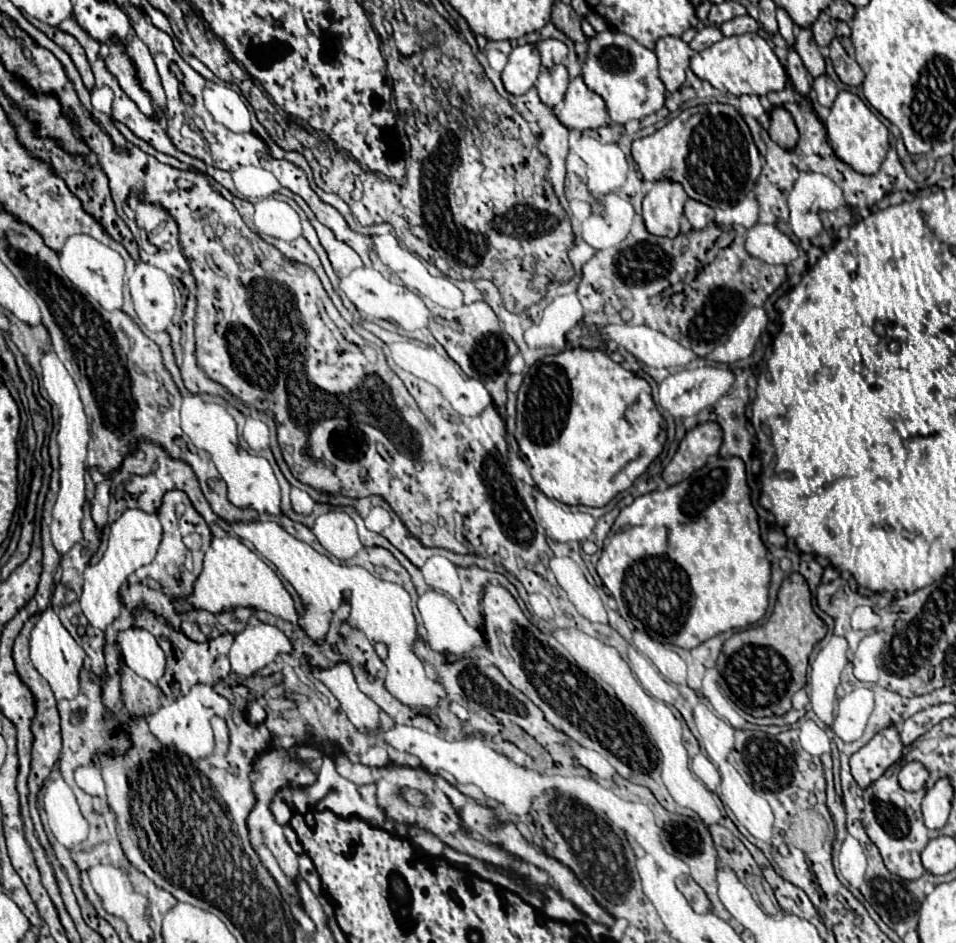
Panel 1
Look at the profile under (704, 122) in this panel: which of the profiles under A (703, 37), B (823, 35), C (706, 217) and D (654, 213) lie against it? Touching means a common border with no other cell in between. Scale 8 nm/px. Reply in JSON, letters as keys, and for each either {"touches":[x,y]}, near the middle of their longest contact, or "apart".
{"A":"apart","B":"apart","C":{"touches":[702,203]},"D":{"touches":[676,183]}}

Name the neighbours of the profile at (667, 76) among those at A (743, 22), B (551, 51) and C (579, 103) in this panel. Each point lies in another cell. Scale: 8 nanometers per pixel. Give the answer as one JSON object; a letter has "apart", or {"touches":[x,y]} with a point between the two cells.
{"A":"apart","B":"apart","C":"apart"}

